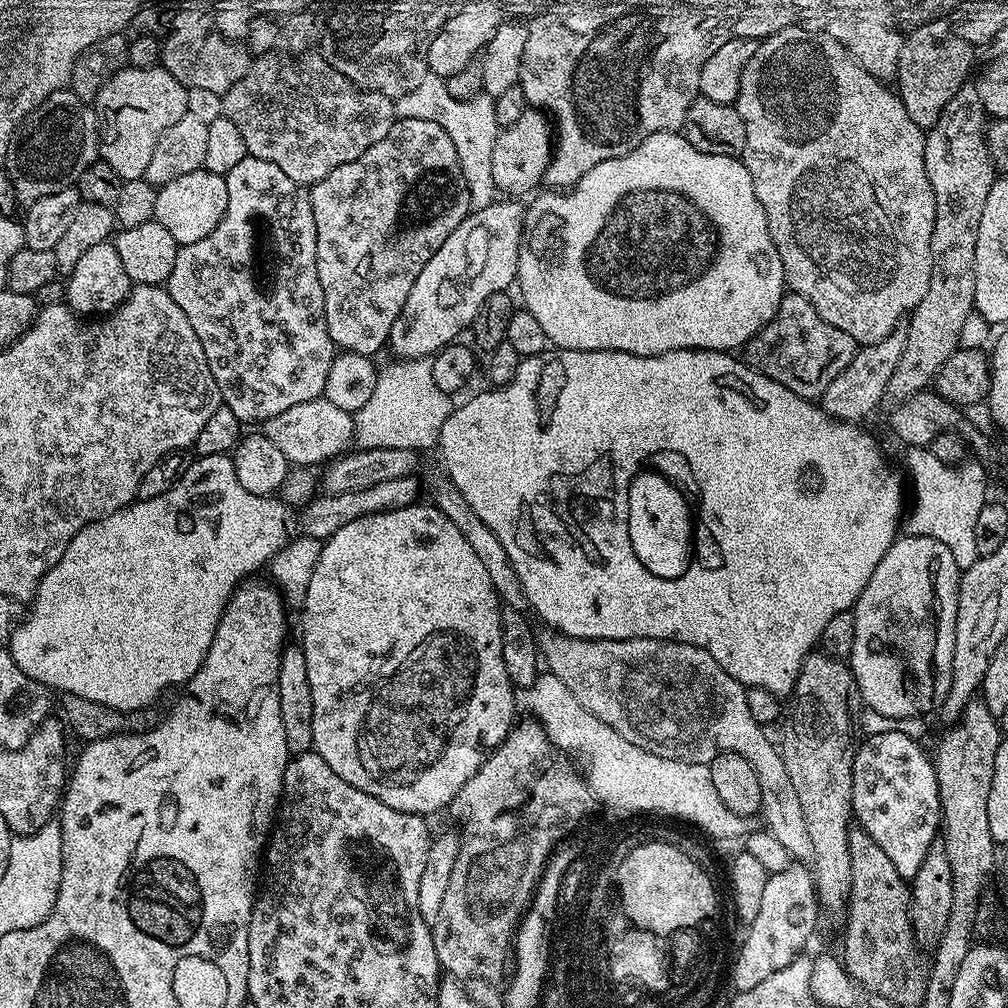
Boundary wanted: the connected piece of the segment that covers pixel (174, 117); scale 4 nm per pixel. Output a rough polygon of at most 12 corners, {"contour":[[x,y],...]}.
{"contour":[[126,66],[94,101],[99,159],[146,174],[158,138],[187,114],[162,66]]}

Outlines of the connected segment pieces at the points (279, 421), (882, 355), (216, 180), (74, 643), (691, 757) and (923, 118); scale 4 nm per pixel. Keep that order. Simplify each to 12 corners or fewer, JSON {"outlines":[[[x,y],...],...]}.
{"outlines":[[[327,398],[263,421],[289,465],[349,451],[354,416]],[[906,331],[863,345],[822,395],[836,420],[881,407]],[[204,167],[159,185],[154,218],[177,245],[226,214],[226,182]],[[231,455],[74,534],[18,670],[135,714],[187,685],[289,505]],[[541,631],[547,671],[658,758],[736,752],[767,831],[811,861],[746,689],[679,640]],[[947,19],[911,29],[896,71],[906,114],[933,128],[969,83]]]}

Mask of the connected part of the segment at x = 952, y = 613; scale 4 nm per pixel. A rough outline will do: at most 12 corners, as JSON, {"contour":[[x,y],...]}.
{"contour":[[904,534],[856,600],[867,711],[935,713],[952,681],[960,574]]}

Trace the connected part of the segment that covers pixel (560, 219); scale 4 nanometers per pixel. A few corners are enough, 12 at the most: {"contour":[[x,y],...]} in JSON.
{"contour":[[659,132],[524,213],[549,345],[743,349],[786,295],[743,159]]}

